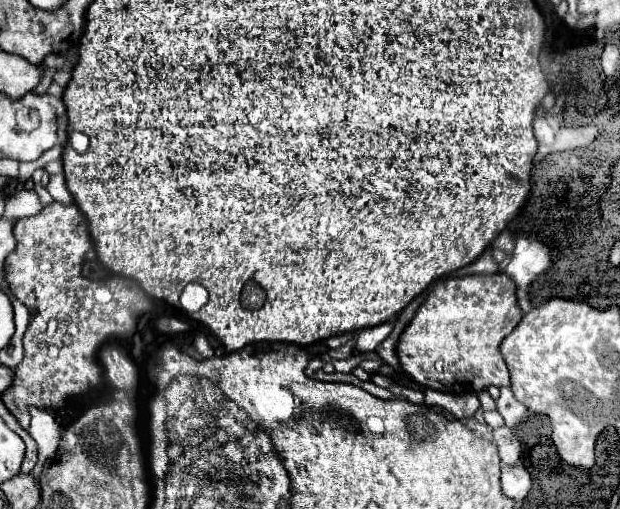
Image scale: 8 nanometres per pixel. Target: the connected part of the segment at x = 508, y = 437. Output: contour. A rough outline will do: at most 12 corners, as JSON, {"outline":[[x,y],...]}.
{"outline":[[508,426],[492,432],[502,464],[520,460],[522,446]]}

